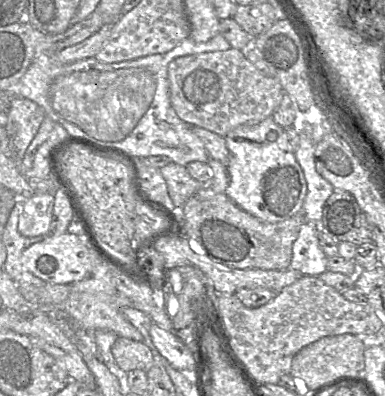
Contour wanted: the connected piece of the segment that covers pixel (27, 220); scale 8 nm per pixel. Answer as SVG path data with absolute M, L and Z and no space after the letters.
M34 194L23 201L23 211L18 219L18 231L25 237L45 235L50 229L54 207L54 194Z

